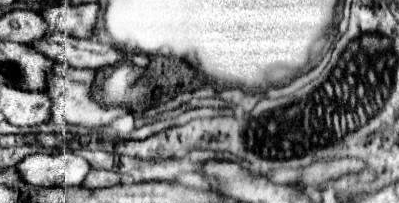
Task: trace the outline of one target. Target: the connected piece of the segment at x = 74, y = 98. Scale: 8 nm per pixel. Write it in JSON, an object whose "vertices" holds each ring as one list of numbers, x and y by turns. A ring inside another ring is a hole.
{"vertices":[[56,66,54,76,50,76,50,80,48,80,48,96,52,98,52,110,56,114,62,114,66,118,66,122,78,124,78,126,88,126,88,128,104,128,104,126,110,126,114,120,122,118,124,114,130,114,130,108,100,106,92,94,92,88,94,88,92,70,78,70,78,68,62,70]]}

